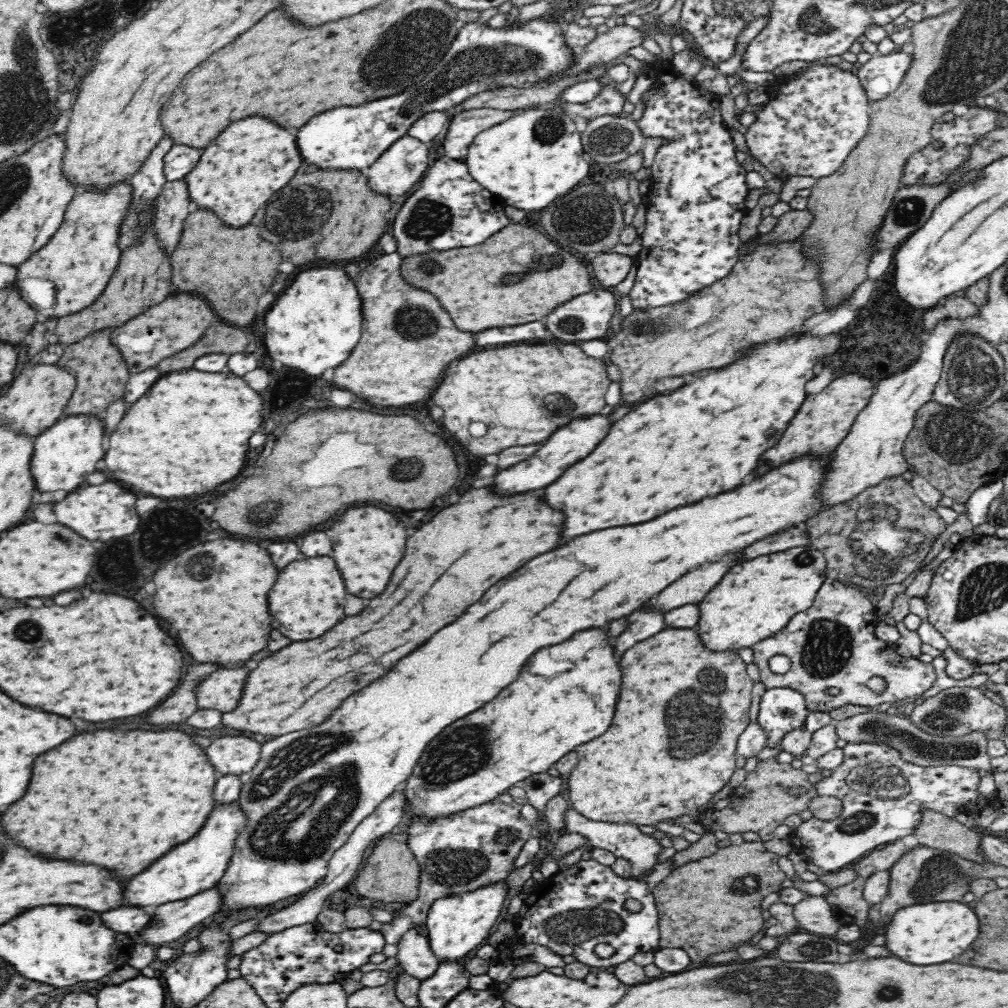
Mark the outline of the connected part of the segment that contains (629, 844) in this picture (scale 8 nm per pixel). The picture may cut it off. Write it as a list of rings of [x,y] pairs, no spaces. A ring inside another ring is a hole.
[[[568,807],[566,812],[564,812],[564,828],[566,828],[565,832],[577,832],[585,836],[588,839],[588,844],[591,846],[609,850],[615,854],[616,858],[630,860],[633,874],[645,873],[645,871],[650,870],[659,862],[656,854],[662,850],[662,847],[660,847],[656,838],[640,833],[637,825],[588,820],[588,818],[576,812],[572,807]]]

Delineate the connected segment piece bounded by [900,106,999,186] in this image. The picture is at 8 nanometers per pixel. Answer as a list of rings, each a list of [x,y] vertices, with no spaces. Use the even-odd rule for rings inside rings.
[[[970,107],[964,116],[957,116],[950,122],[940,120],[932,125],[930,145],[918,152],[911,154],[905,164],[900,184],[912,186],[912,184],[938,184],[958,168],[970,154],[970,146],[986,134],[997,128],[999,116],[996,108]]]

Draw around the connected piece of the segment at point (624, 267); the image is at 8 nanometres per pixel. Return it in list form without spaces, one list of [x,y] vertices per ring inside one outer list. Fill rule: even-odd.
[[[608,252],[592,255],[590,264],[596,280],[600,282],[602,288],[608,288],[620,284],[626,278],[634,261],[635,259],[628,255]]]

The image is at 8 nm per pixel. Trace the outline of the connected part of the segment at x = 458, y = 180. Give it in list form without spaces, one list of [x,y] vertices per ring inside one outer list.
[[[441,157],[425,172],[395,217],[393,237],[397,244],[396,253],[404,258],[434,250],[482,244],[510,224],[504,214],[506,204],[496,202],[498,198],[472,178],[465,162]]]

